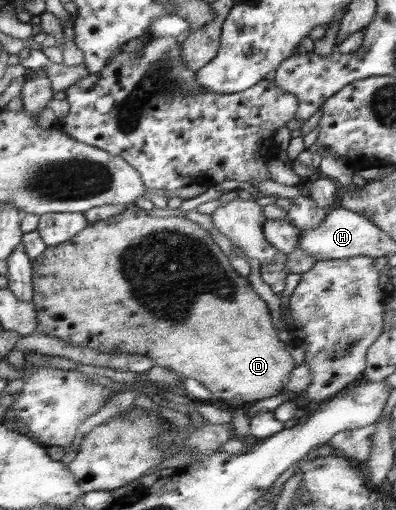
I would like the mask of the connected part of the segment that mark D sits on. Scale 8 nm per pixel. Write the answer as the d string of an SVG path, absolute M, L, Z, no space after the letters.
M128 205L128 208L112 218L89 223L84 230L72 236L70 240L56 246L48 246L42 252L39 260L34 260L32 302L36 306L38 328L37 332L56 336L64 342L84 348L92 348L104 354L116 354L126 352L126 354L141 354L151 358L156 366L166 367L178 373L182 377L194 378L204 384L212 393L213 402L221 405L238 405L244 402L256 402L267 399L284 392L284 387L291 378L292 371L295 370L293 358L286 352L282 340L278 340L278 332L272 324L272 316L268 312L268 306L260 295L254 291L247 278L234 272L234 268L228 262L228 256L216 246L212 236L208 231L196 222L182 217L170 216L170 218L150 218L146 210L136 206Z

